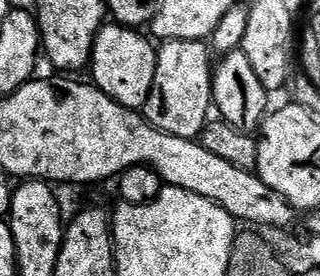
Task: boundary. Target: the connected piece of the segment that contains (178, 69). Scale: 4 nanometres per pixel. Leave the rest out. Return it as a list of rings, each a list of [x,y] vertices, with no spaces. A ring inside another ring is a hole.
[[[172,40],[157,47],[156,80],[144,107],[144,117],[168,136],[197,139],[212,118],[214,66],[212,50],[205,41]]]

